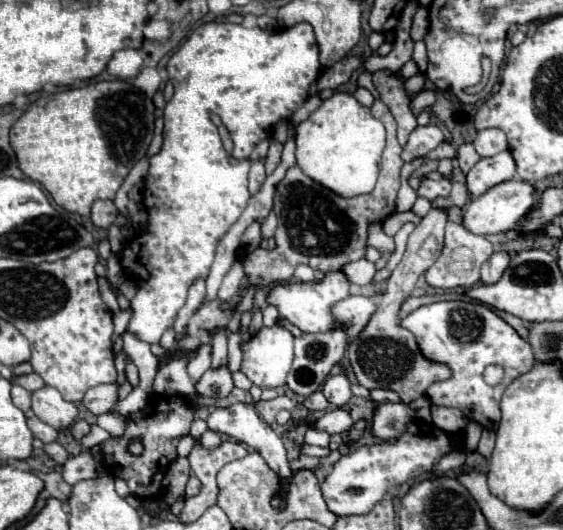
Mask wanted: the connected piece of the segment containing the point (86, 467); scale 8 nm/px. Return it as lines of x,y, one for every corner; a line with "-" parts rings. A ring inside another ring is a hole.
82,451
80,455
70,457
62,467
62,479
70,485
76,485
78,481
84,479
96,479
96,477
98,477
96,461
90,451

